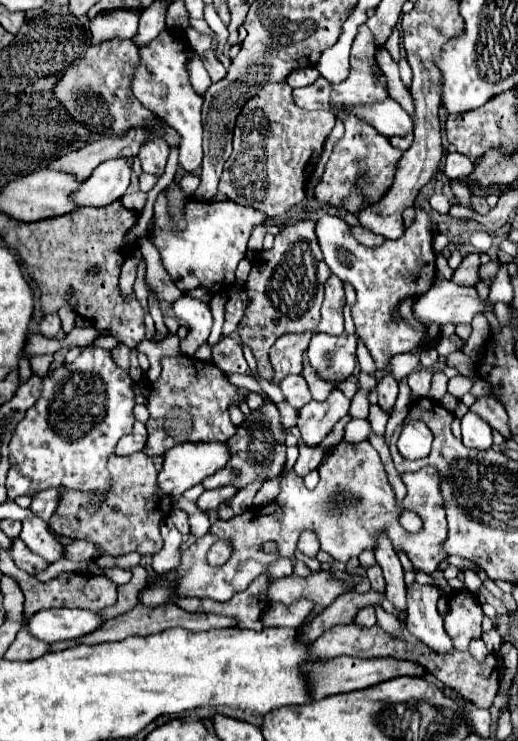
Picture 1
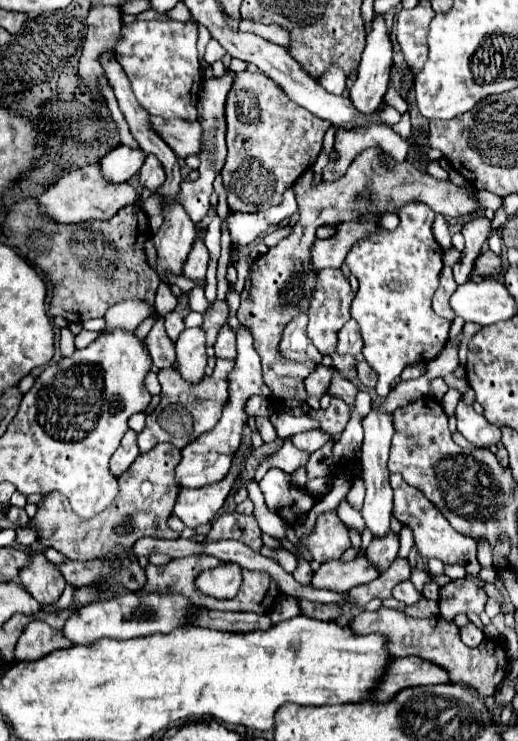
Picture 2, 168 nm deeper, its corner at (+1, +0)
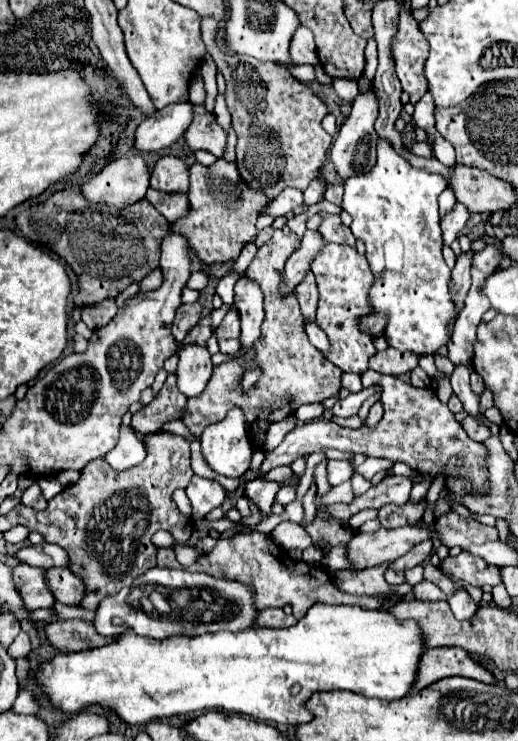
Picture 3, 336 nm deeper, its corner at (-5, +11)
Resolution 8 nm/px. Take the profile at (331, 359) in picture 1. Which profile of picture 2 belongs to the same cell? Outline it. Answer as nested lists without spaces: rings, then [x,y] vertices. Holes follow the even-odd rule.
[[[350,319],[338,333],[338,345],[336,353],[338,355],[358,355],[362,351],[362,337],[358,335],[358,325]]]

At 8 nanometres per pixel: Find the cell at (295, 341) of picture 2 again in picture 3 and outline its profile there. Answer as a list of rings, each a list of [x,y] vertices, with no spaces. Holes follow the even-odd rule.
[[[308,272],[304,280],[296,286],[296,296],[298,296],[304,318],[312,320],[316,314],[316,304],[318,304],[318,288],[316,288],[316,280],[312,272]]]

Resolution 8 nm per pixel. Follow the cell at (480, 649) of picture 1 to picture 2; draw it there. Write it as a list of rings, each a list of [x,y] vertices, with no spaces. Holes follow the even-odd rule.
[[[466,625],[466,627],[460,627],[460,639],[462,639],[462,643],[464,645],[468,645],[468,647],[478,647],[484,639],[486,639],[486,635],[482,633],[482,629],[478,629],[476,625]]]

